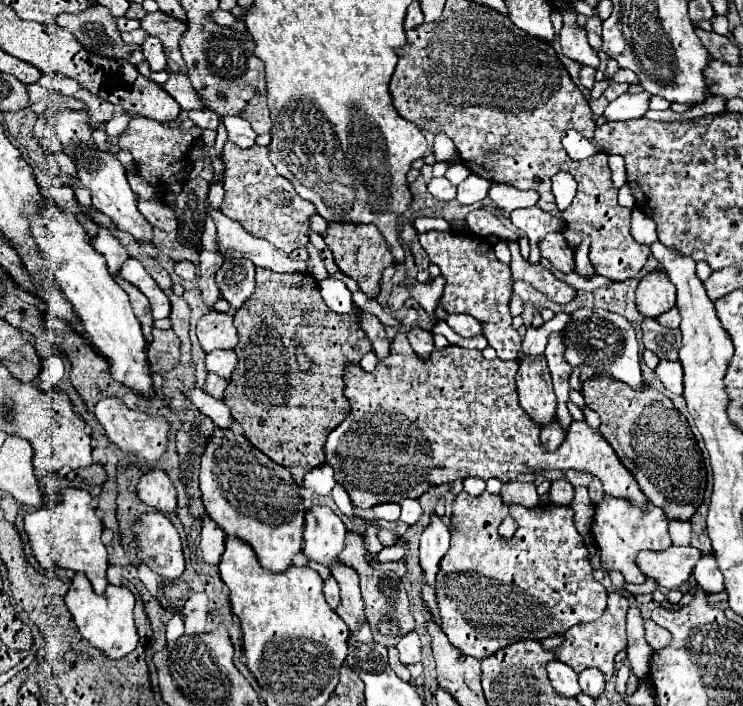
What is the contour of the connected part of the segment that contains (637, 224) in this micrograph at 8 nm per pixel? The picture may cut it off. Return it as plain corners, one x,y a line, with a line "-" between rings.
633,208
631,210
631,236
641,242
641,244
647,244
651,246
655,240
657,240
657,230
655,230
655,222
645,216
641,210

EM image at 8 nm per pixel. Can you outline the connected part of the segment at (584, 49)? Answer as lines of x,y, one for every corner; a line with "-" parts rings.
563,8
563,28
559,32
559,44
567,58
583,64
583,66
599,66
599,58
587,42
587,30
577,26
575,10

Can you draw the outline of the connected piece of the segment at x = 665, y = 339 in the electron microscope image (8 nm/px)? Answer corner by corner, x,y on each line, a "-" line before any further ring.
645,318
641,322
643,330
643,346
659,356
659,360
677,360
681,348
681,332
661,326
653,318

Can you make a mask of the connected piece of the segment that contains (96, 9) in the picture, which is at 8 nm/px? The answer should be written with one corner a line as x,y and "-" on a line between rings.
91,4
83,12
75,14
59,14
55,20
61,28
69,28
77,40
89,50
99,56
109,58
125,58
131,64
143,62
141,48
135,44
125,44
117,30
117,20
105,6

